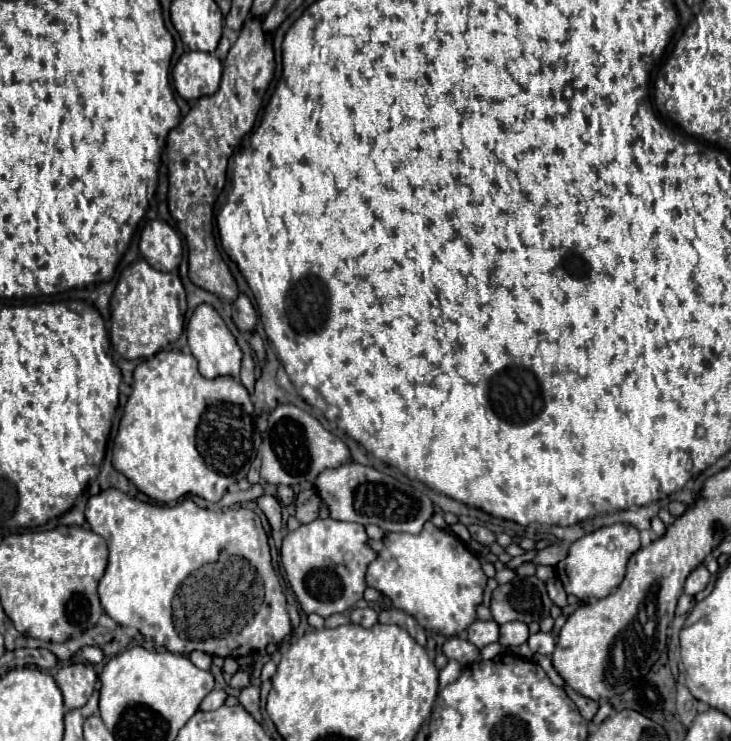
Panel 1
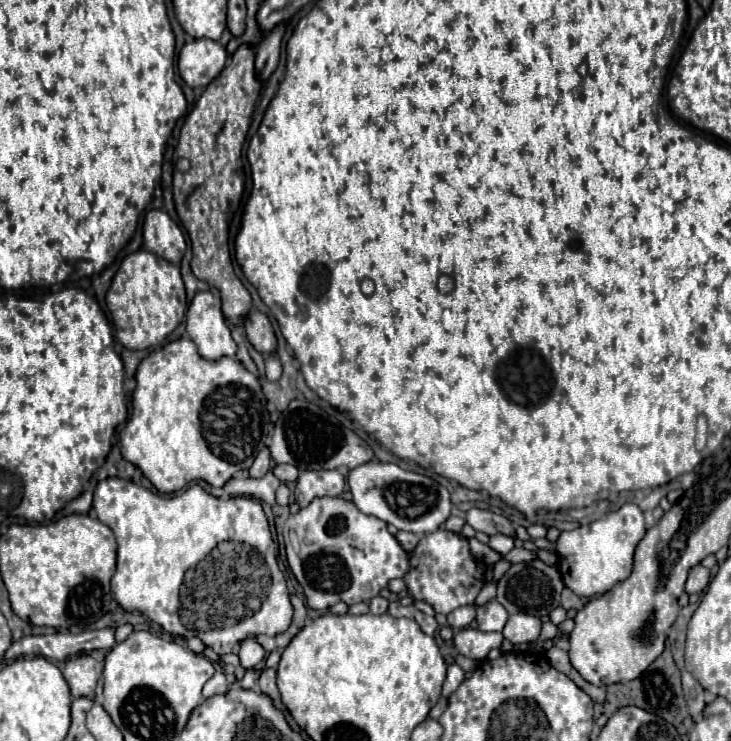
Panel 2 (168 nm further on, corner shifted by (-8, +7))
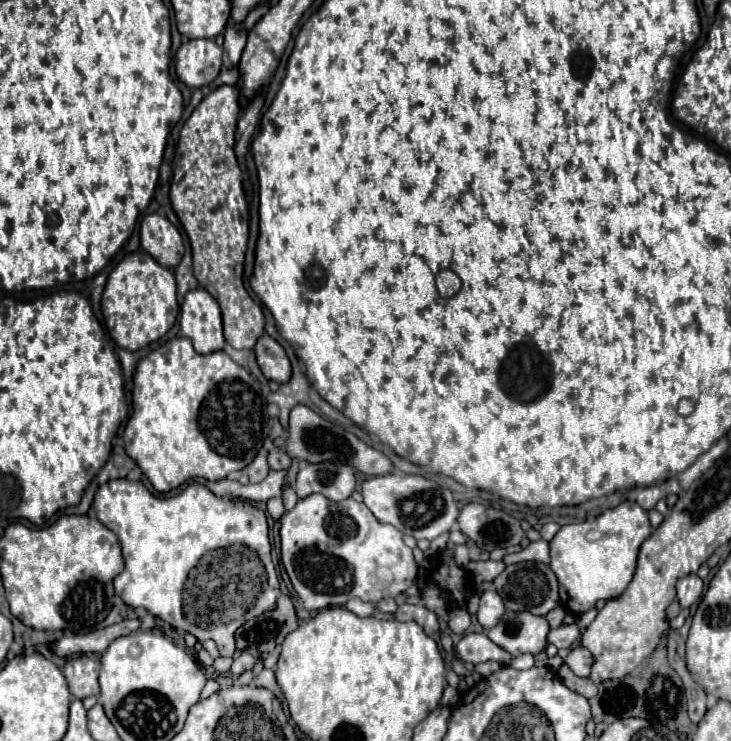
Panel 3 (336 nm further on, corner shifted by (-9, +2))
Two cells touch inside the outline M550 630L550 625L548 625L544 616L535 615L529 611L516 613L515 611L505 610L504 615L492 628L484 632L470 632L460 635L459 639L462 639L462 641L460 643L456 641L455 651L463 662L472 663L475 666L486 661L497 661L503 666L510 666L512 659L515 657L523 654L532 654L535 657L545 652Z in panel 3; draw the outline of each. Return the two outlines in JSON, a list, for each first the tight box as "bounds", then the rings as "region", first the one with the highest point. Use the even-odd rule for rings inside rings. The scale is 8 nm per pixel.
[{"bounds":[485,610,550,658],"region":[[[505,610],[504,615],[502,615],[496,625],[493,625],[492,628],[485,630],[485,632],[486,636],[490,638],[493,643],[496,643],[498,647],[504,649],[504,652],[508,652],[508,654],[515,658],[522,656],[523,654],[532,654],[535,657],[545,652],[548,645],[547,638],[550,630],[550,625],[548,625],[548,621],[544,616],[535,615],[529,611],[520,611],[520,613],[516,613],[515,611]]]},{"bounds":[455,631,513,666],"region":[[[485,631],[465,633],[465,635],[460,635],[459,639],[462,639],[462,641],[460,643],[456,641],[455,651],[463,662],[477,666],[486,661],[497,661],[503,666],[510,666],[513,659],[512,655],[504,652],[504,649],[493,643],[486,636]]]}]

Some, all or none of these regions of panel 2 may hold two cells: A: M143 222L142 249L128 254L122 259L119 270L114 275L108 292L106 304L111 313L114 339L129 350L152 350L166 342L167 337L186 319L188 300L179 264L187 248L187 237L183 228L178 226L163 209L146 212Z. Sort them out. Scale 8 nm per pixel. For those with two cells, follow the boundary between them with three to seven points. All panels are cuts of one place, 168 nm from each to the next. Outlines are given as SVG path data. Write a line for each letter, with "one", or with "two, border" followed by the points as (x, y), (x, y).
A: two, border (143, 248), (161, 256), (178, 265)

